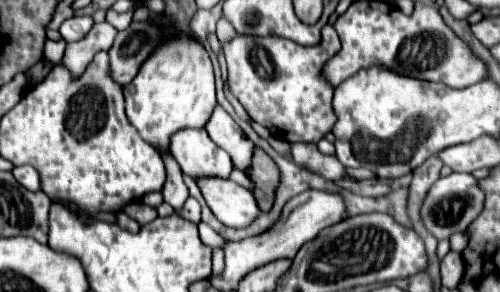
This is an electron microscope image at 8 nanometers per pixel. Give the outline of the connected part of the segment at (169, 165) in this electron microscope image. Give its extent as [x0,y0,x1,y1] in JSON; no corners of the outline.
[161,156,189,210]

